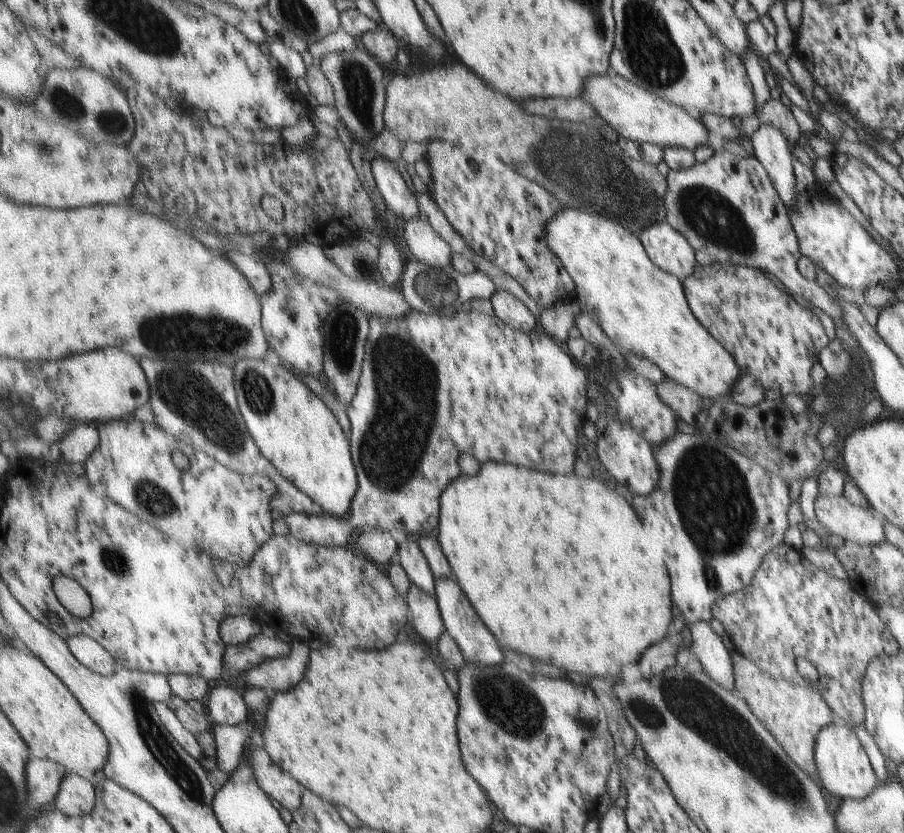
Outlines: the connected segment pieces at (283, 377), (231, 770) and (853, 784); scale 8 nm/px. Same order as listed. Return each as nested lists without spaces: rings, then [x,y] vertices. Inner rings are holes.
[[[273,351],[266,357],[258,359],[243,358],[235,364],[237,376],[237,396],[239,408],[247,422],[247,428],[257,444],[261,444],[261,452],[273,460],[275,468],[287,480],[306,492],[317,504],[324,508],[327,515],[344,518],[352,510],[353,499],[359,490],[359,476],[355,470],[355,463],[351,458],[351,445],[345,430],[341,428],[338,416],[329,412],[329,406],[323,399],[311,390],[298,376],[293,376],[287,367],[284,367]]]
[[[252,719],[240,726],[231,725],[215,725],[214,732],[216,743],[218,746],[217,766],[223,772],[233,776],[239,769],[242,762],[242,753],[251,742],[251,734],[259,734],[257,732]]]
[[[828,725],[818,733],[815,744],[815,777],[829,794],[837,796],[840,800],[865,799],[876,783],[879,783],[870,767],[867,753],[861,748],[861,743],[857,742],[855,735],[845,726]]]

